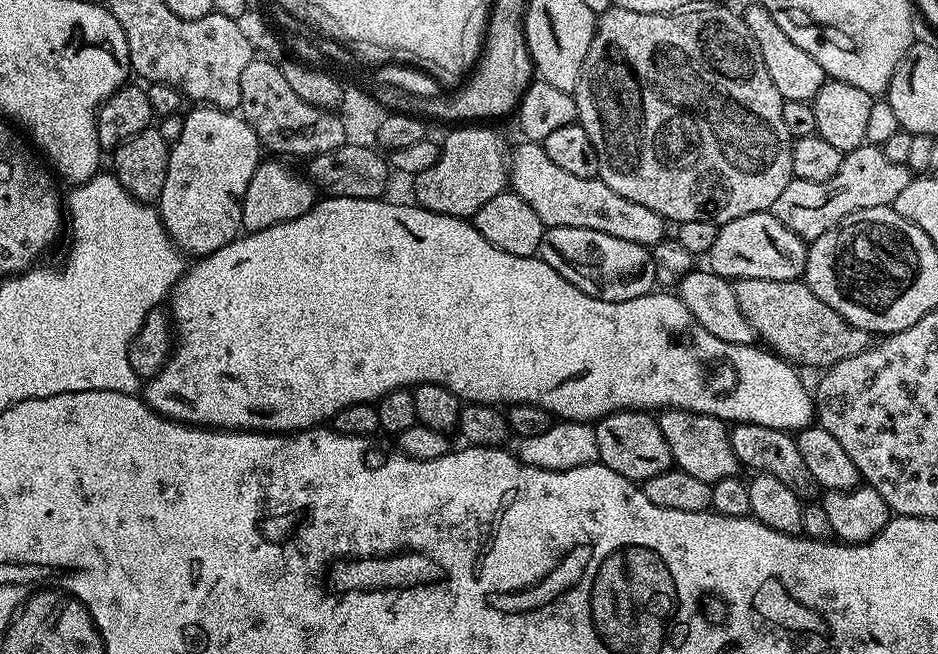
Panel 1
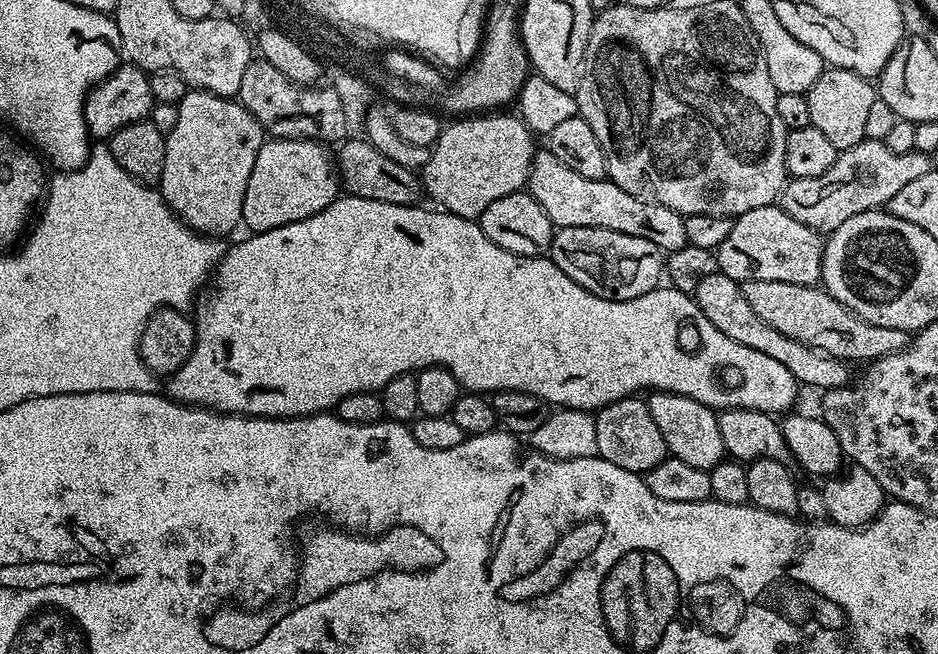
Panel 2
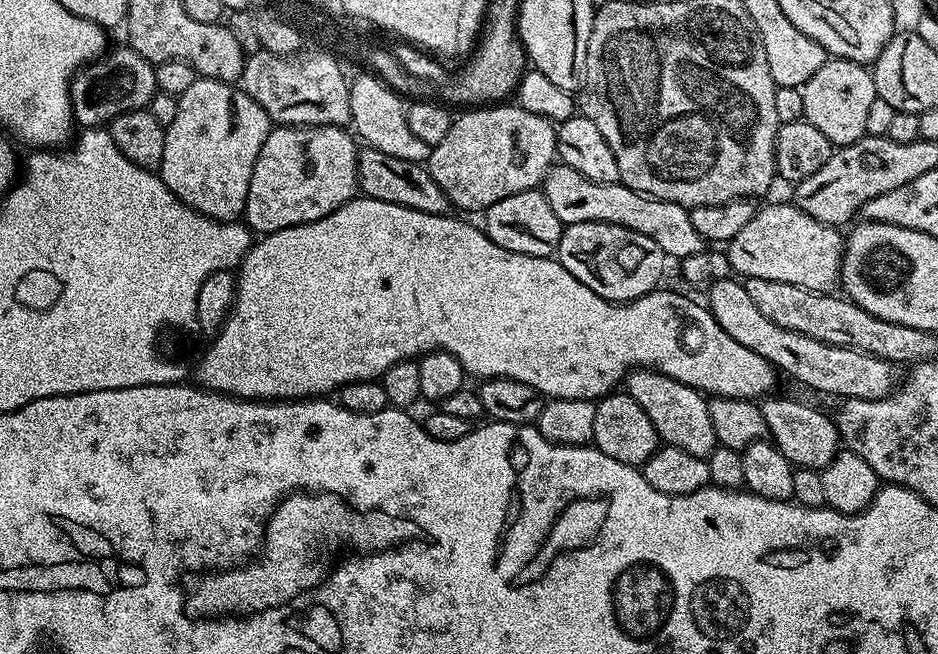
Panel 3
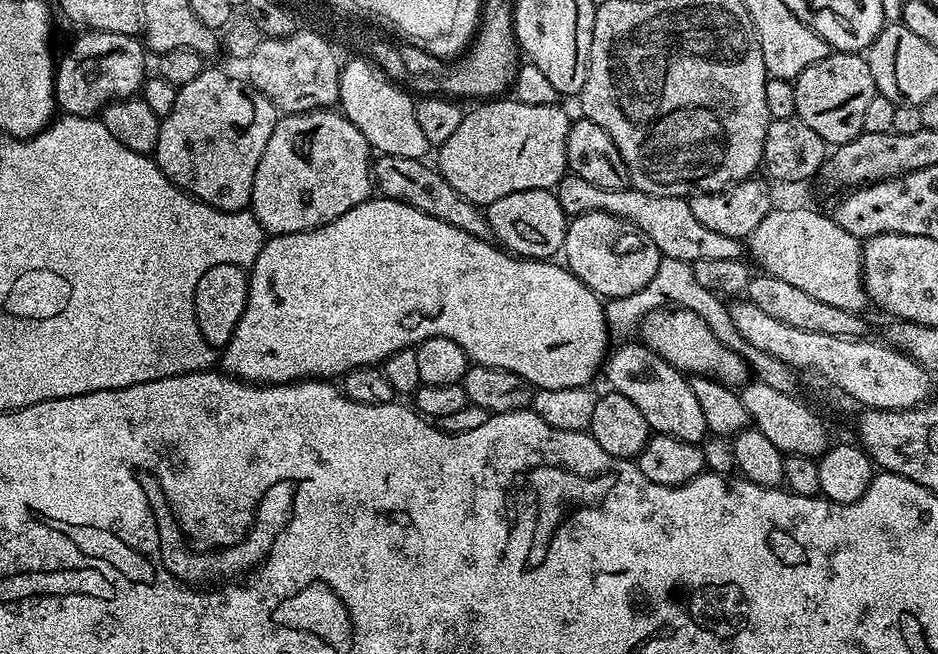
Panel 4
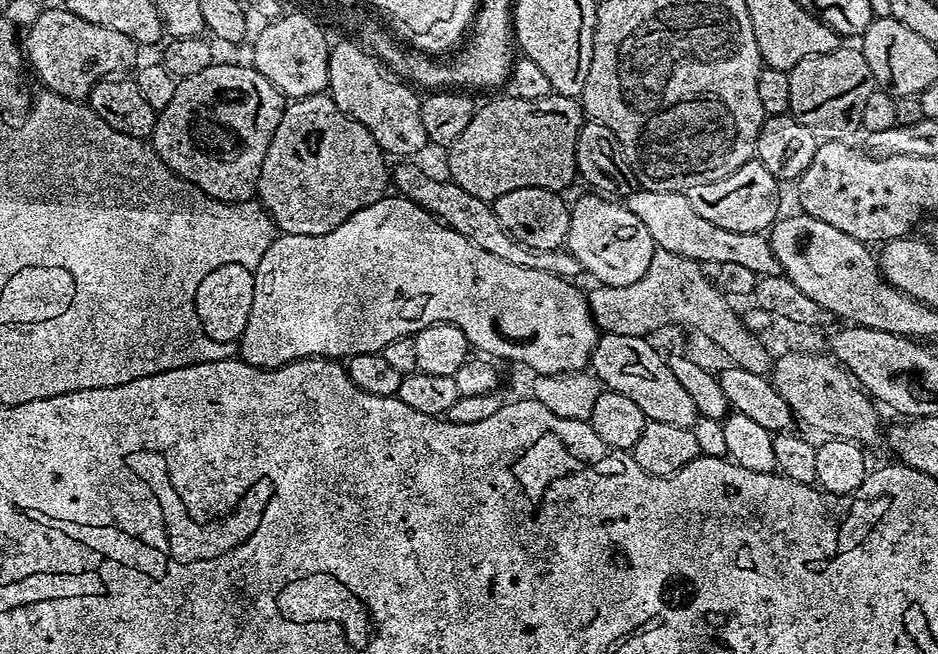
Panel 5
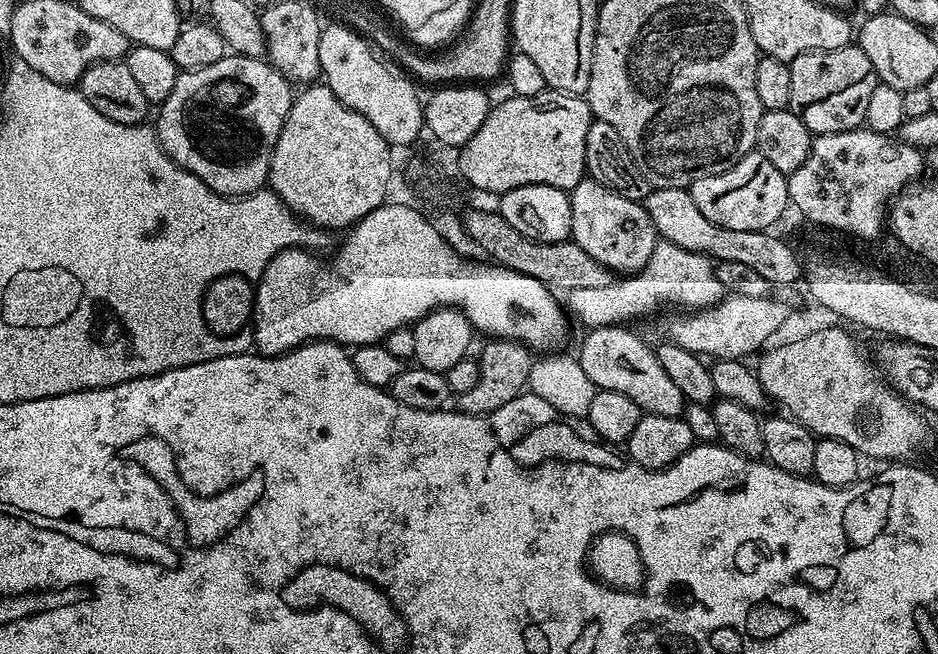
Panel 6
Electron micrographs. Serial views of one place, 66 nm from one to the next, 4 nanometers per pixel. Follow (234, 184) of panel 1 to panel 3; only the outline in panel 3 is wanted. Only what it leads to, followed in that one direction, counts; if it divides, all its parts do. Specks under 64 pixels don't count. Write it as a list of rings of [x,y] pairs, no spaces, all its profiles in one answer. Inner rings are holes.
[[[197,78],[194,86],[178,98],[178,114],[174,114],[174,122],[164,129],[160,180],[183,204],[211,220],[239,221],[250,190],[250,174],[254,174],[254,162],[258,162],[258,150],[262,150],[262,142],[266,142],[273,127],[266,110],[245,94],[243,88],[227,80]]]

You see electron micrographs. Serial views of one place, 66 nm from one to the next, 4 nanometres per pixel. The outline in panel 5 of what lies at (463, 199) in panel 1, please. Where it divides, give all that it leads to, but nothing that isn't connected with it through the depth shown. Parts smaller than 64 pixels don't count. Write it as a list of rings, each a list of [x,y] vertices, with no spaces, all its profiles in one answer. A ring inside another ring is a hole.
[[[505,94],[501,100],[492,100],[475,109],[470,126],[458,134],[458,138],[447,149],[447,175],[466,194],[474,194],[474,198],[482,198],[489,202],[502,198],[502,194],[510,194],[510,190],[523,188],[549,188],[552,192],[563,193],[564,188],[577,179],[576,143],[580,127],[586,123],[584,109],[579,99],[570,96],[553,94],[546,98],[527,100],[511,94]]]

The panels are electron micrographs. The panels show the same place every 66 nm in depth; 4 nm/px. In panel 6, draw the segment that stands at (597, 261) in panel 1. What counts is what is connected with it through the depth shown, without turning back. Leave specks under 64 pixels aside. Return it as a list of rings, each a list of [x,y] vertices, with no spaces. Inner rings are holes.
[[[591,178],[581,180],[579,186],[571,189],[570,199],[571,239],[582,246],[586,254],[602,262],[602,266],[614,274],[635,274],[646,266],[650,254],[654,254],[658,233],[641,201],[626,198]]]

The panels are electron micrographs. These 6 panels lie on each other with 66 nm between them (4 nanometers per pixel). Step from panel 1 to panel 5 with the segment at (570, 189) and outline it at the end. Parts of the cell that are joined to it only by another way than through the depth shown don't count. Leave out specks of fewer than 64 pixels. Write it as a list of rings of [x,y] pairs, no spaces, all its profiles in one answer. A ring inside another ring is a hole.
[[[637,187],[635,192],[626,197],[628,209],[634,214],[638,214],[638,219],[645,224],[650,230],[652,240],[656,243],[657,248],[670,250],[670,254],[682,254],[691,260],[705,261],[713,260],[714,262],[735,262],[741,266],[746,266],[749,270],[754,270],[756,277],[761,276],[778,276],[781,275],[780,262],[774,250],[772,241],[767,235],[758,232],[739,232],[738,230],[722,230],[722,226],[714,226],[702,214],[694,211],[694,206],[690,206],[690,198],[683,192],[671,192],[670,190],[646,190]]]

